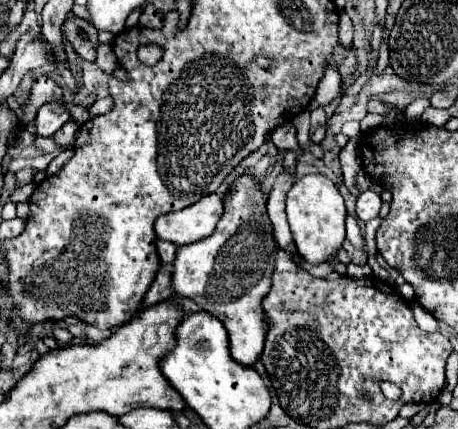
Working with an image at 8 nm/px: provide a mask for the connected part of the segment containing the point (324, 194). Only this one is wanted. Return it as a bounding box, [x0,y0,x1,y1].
[287,174,345,264]

